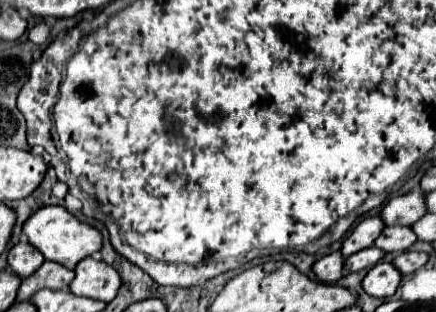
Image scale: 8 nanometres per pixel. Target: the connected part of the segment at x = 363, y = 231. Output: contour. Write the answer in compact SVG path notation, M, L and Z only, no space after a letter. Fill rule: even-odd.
M366 217L366 219L362 219L352 229L352 233L344 239L344 243L342 243L342 255L348 257L348 255L352 255L356 251L372 247L374 239L380 235L382 229L384 229L384 223L382 223L380 217Z

